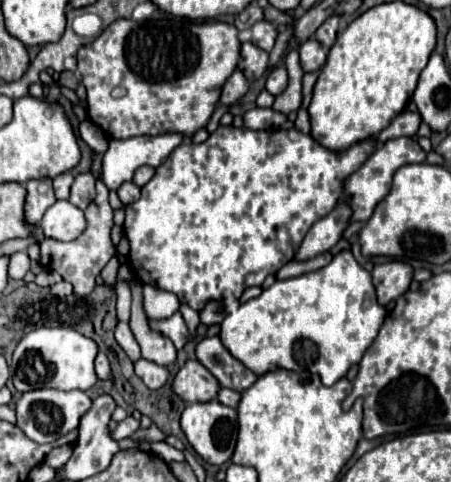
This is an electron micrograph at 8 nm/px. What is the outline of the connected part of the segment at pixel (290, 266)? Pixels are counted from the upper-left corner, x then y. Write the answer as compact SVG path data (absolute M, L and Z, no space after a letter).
M321 253L321 255L317 255L309 261L291 261L277 271L277 277L287 279L287 277L297 277L297 275L303 275L303 273L311 273L311 271L317 271L317 269L325 267L331 259L333 259L331 253Z

